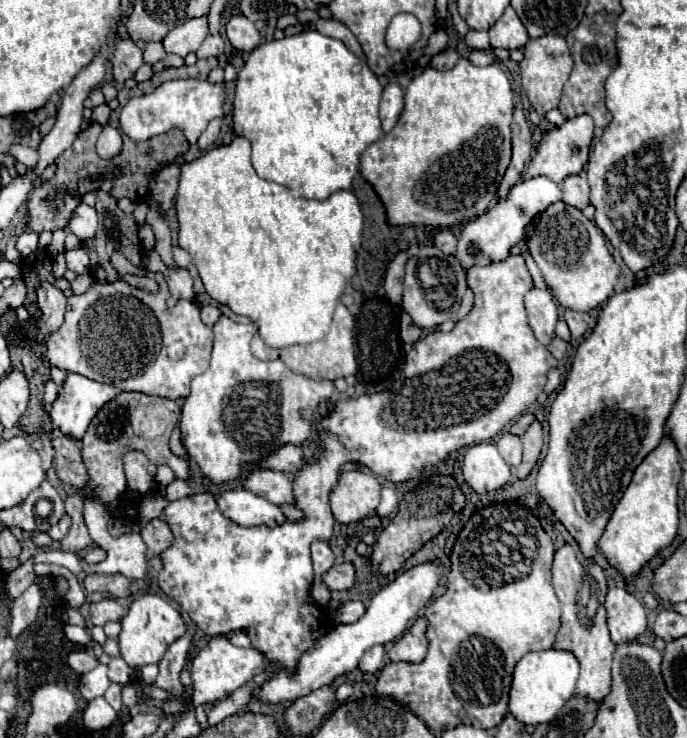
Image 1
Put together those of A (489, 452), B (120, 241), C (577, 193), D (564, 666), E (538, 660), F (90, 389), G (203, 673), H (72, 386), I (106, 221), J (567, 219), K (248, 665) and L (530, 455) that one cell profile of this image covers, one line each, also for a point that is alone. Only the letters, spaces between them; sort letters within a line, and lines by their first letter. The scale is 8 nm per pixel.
A
B I
C
D E
F H
G K
J
L

